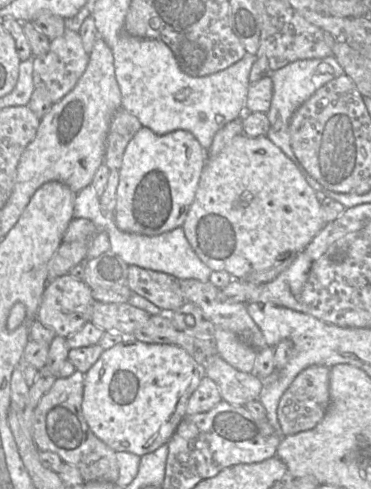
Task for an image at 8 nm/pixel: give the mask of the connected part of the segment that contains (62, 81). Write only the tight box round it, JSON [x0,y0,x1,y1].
[32,28,89,104]

